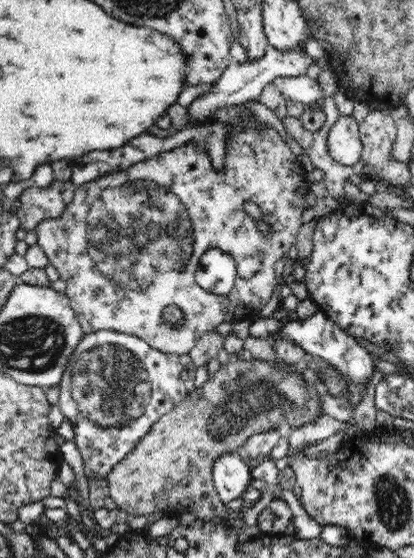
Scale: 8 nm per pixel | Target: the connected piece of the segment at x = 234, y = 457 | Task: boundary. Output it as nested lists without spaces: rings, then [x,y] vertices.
[[[225,454],[214,461],[212,483],[225,504],[244,496],[252,481],[250,467],[237,454]]]

